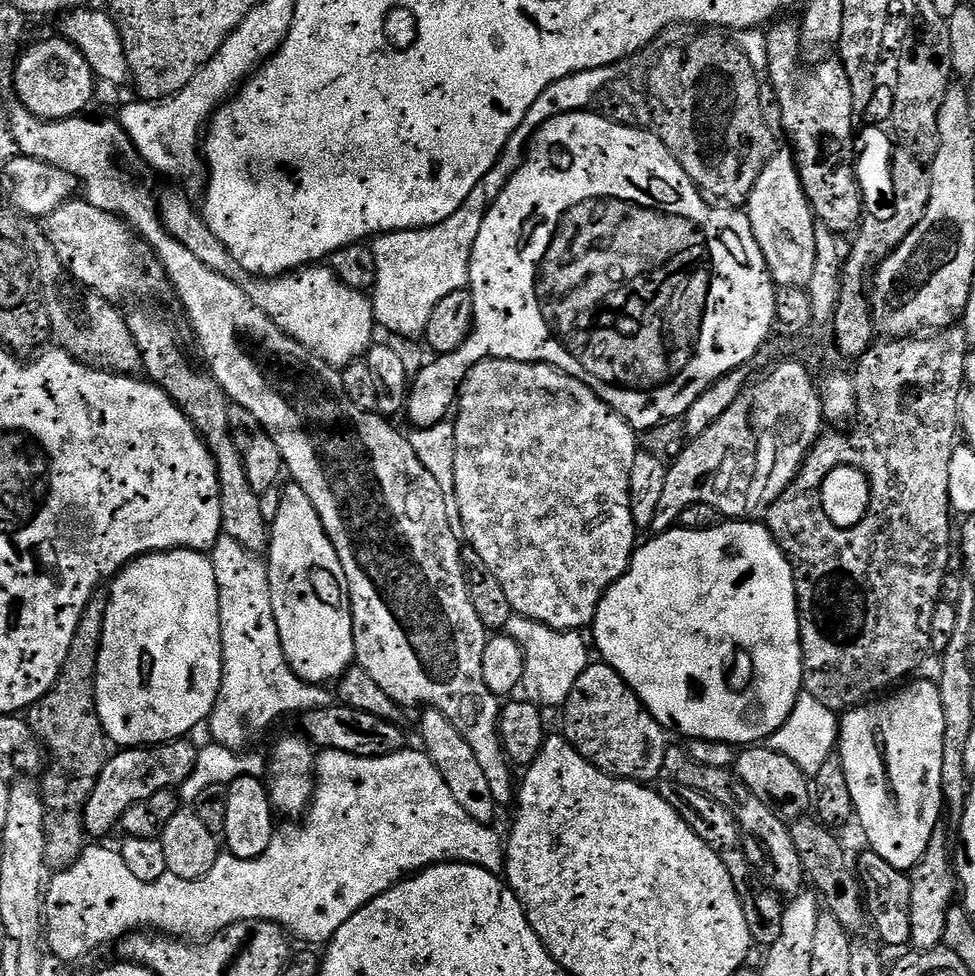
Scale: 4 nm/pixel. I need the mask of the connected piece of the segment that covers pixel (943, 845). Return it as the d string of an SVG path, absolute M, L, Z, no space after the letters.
M938 826L934 830L934 834L930 834L930 842L926 845L926 854L922 854L922 858L918 858L918 862L910 869L910 875L912 877L912 897L910 898L910 926L912 927L912 938L911 943L913 945L917 944L915 947L920 950L932 950L937 947L943 941L944 931L946 930L946 918L947 912L951 910L954 905L954 899L952 899L952 895L957 895L958 892L958 868L954 863L952 865L952 840L954 844L954 836L951 831L947 827Z

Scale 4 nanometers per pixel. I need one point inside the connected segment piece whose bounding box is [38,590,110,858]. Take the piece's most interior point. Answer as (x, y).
(72, 728)

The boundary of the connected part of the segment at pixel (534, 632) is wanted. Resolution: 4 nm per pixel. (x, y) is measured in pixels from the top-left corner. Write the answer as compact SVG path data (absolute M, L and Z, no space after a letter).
M532 622L524 628L524 674L538 695L552 704L563 705L574 690L574 682L588 669L588 644L576 630L557 630L549 625Z

